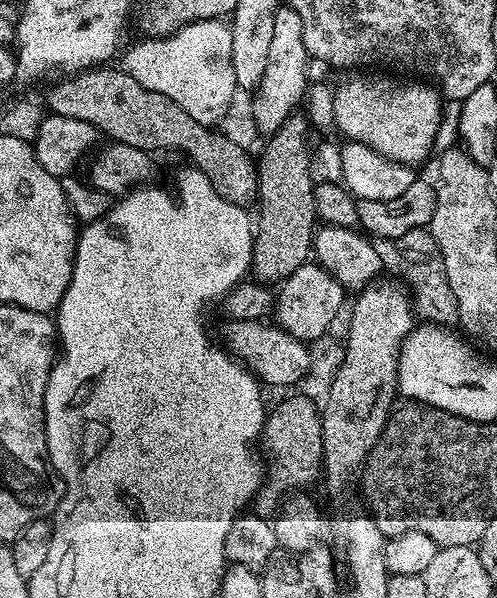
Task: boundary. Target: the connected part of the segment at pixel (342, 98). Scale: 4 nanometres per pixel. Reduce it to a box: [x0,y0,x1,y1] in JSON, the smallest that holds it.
[334,73,444,165]

